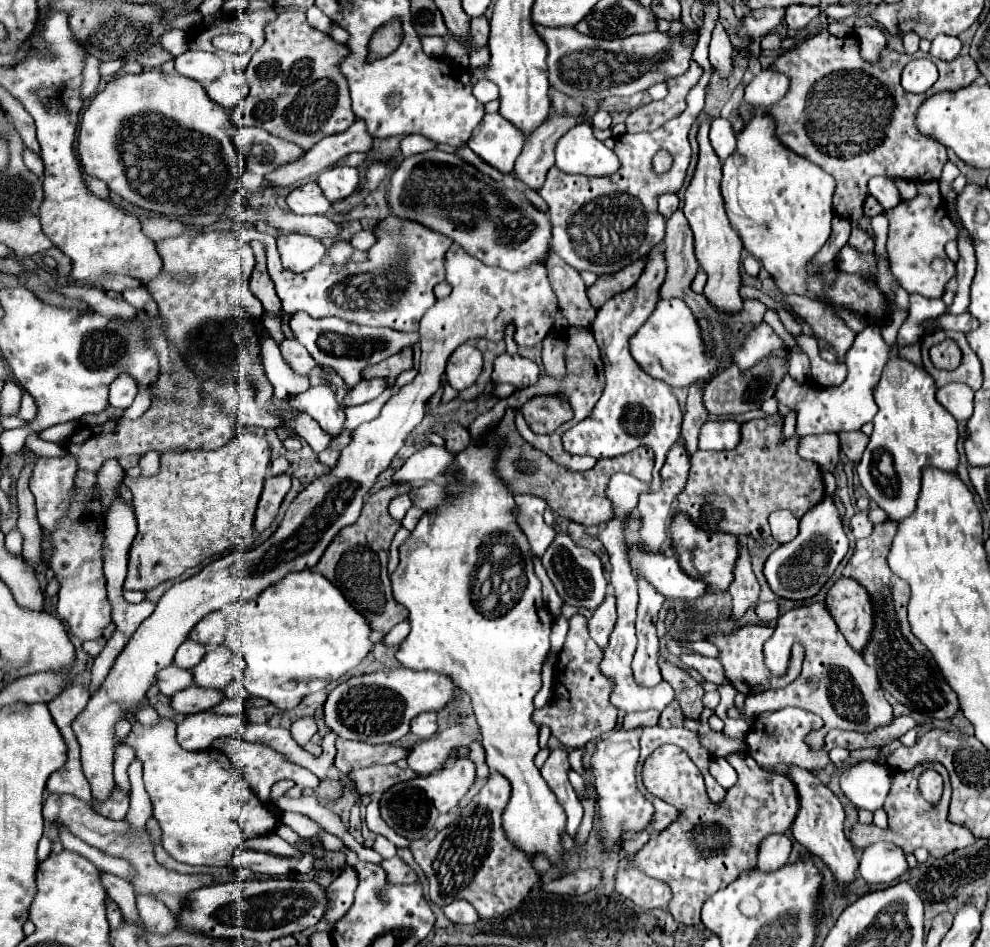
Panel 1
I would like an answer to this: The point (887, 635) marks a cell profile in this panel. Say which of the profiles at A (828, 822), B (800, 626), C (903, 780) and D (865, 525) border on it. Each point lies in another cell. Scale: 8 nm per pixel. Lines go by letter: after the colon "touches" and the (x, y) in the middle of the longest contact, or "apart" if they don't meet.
A: apart
B: touches (875, 671)
C: apart
D: touches (868, 535)

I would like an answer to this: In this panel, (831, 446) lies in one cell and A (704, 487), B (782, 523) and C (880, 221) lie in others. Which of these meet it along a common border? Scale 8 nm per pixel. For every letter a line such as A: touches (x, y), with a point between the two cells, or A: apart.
A: touches (807, 459)
B: apart
C: apart

